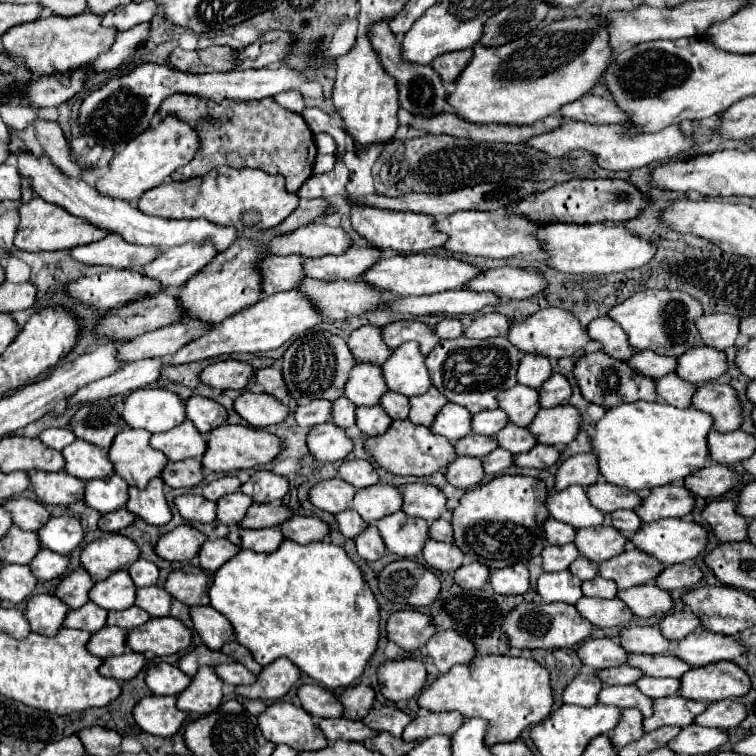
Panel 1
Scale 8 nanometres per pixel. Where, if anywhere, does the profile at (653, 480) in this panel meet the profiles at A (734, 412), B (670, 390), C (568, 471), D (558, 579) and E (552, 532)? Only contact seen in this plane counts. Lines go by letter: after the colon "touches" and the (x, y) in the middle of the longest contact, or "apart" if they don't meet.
A: touches (707, 413)
B: touches (674, 405)
C: touches (598, 465)
D: apart
E: apart

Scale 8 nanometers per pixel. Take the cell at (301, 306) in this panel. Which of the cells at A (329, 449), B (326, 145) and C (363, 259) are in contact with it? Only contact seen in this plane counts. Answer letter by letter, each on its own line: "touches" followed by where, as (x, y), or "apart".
A: apart
B: apart
C: apart

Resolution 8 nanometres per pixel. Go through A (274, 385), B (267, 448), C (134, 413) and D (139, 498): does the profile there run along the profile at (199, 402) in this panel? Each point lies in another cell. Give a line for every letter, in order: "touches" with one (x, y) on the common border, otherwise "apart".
A: apart
B: touches (215, 428)
C: touches (184, 410)
D: apart

